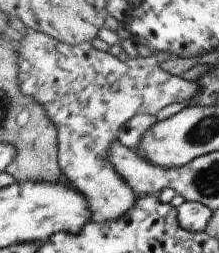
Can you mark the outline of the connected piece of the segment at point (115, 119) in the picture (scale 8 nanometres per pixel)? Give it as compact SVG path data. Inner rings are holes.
M38 30L30 31L26 34L25 38L21 41L21 75L20 81L23 92L26 95L30 94L34 96L42 105L47 107L47 117L50 116L51 120L57 125L57 130L59 131L59 161L61 165L61 170L63 171L63 177L70 181L70 184L80 190L88 199L89 206L93 211L92 221L101 224L108 224L109 222L119 222L124 220L133 207L137 204L138 198L136 197L136 192L129 186L127 181L118 175L117 169L113 166L113 163L109 162L109 149L113 144L114 140L118 140L119 133L123 128L123 125L128 123L133 119L134 116L138 114L150 114L156 117L157 113L162 111L165 107L175 103L188 103L195 95L199 92L200 84L194 80L186 80L184 77L170 75L162 69L162 63L166 59L173 59L175 55L168 51L156 51L149 57L138 57L129 58L128 61L120 61L117 56L112 55L112 53L100 51L96 49L91 42L86 42L77 46L67 44L66 42L61 42L60 40L50 37L50 35L39 32Z

